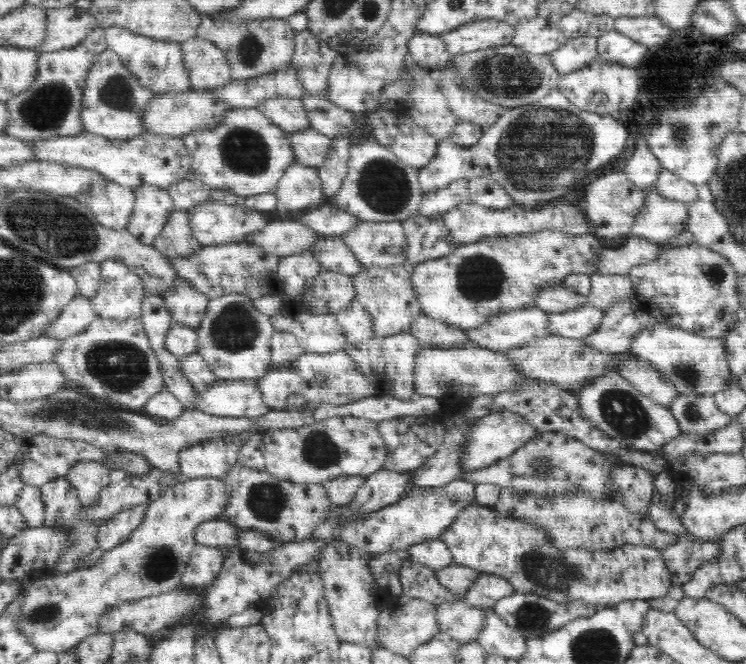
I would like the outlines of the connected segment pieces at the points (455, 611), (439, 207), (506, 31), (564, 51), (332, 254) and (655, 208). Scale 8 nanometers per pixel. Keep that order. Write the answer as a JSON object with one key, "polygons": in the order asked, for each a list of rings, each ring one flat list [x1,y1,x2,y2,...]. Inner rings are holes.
{"polygons":[[[463,601,440,604,436,611,440,631,461,644,476,640,484,628,484,615,487,614,487,610]],[[468,180,454,181,438,191,431,191,423,195,419,213,433,219,442,219,443,214,458,206,471,203]],[[487,19,458,26,441,33,440,37,446,43,446,51,454,58,466,52,510,45,514,31,514,27,505,22]],[[585,34,575,39,567,39,551,54,551,60,556,70,561,75,566,75,589,67,596,56,598,56,597,38]],[[321,237,316,239,316,242,308,248,308,251,314,253,314,257,318,259,321,270,334,271,337,273,347,274,350,276,356,276,364,266,358,261,358,257,352,253,350,247,342,241,340,237]],[[654,188,644,192,645,204,632,223,633,235,666,244,687,230,690,204,664,198]]]}

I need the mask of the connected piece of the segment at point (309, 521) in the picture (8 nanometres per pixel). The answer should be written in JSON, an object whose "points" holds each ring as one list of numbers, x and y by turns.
{"points":[[239,462,220,479,230,486,230,498,220,518,240,530,263,532,280,544,309,539,334,506,322,483,298,484,282,480,268,472,246,468]]}

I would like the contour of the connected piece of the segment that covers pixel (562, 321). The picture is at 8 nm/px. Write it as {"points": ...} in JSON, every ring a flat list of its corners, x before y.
{"points":[[592,304,568,310,560,313,548,313,550,319,550,331,554,336,564,336,566,338,584,339,602,324,604,309,596,308]]}

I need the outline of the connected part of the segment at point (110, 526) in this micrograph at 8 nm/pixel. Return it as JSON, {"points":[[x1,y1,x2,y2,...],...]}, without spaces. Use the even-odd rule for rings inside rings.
{"points":[[136,505,130,508,124,508,114,514,104,523,101,523,100,530,98,530,98,547,105,551,120,544,124,544,126,540,132,535,132,531,136,530,143,521,146,505]]}

